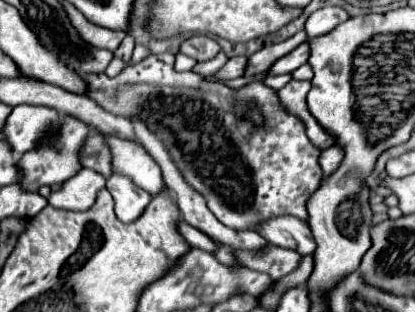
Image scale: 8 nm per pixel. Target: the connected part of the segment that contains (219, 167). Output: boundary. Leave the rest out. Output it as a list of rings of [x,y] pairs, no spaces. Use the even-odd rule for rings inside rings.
[[[163,52],[153,54],[135,66],[127,66],[115,78],[109,78],[107,74],[85,74],[83,78],[89,86],[87,96],[115,116],[137,116],[143,120],[167,146],[187,184],[207,200],[209,210],[225,226],[251,230],[257,222],[283,214],[293,214],[301,220],[307,220],[305,202],[317,190],[323,176],[317,162],[321,150],[309,142],[305,136],[305,126],[295,116],[281,110],[283,106],[279,104],[277,92],[263,86],[263,82],[253,82],[239,90],[219,82],[205,82],[193,72],[175,72],[173,64],[175,56]],[[251,98],[265,116],[263,126],[253,126],[243,118],[245,102]]]

